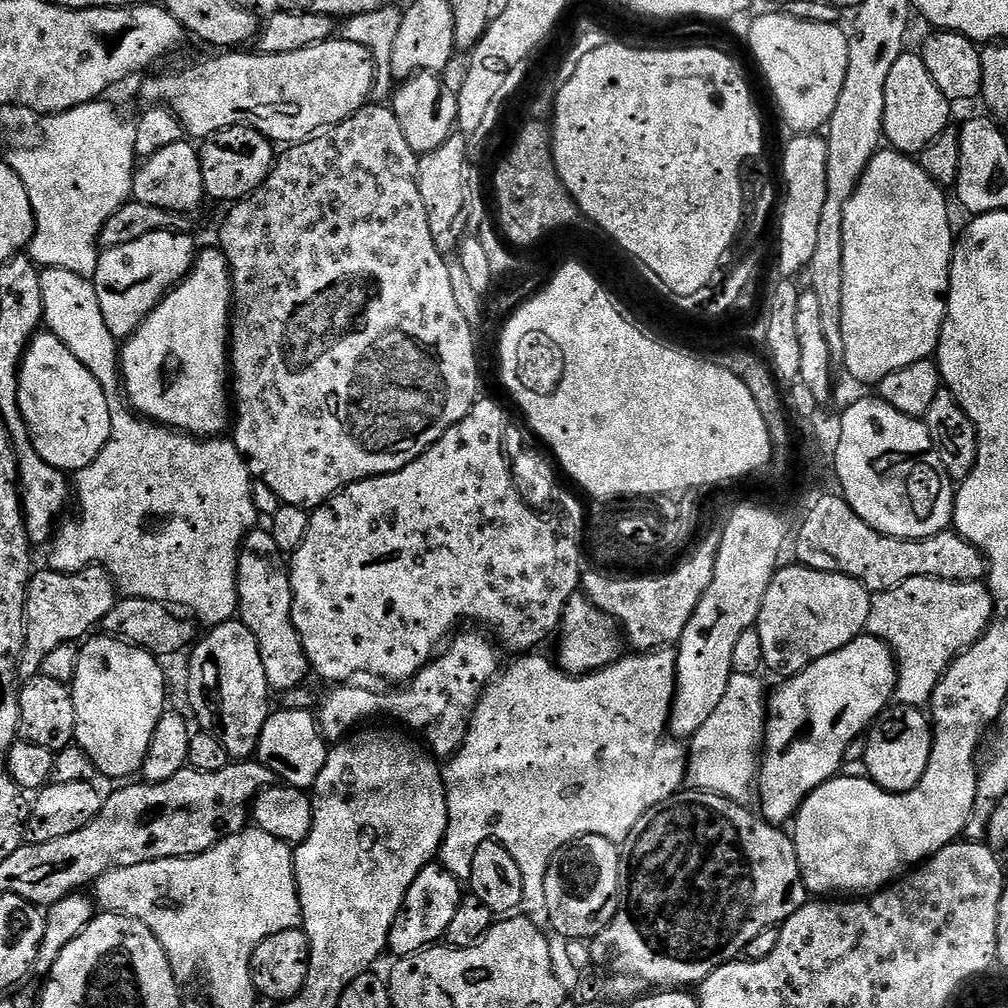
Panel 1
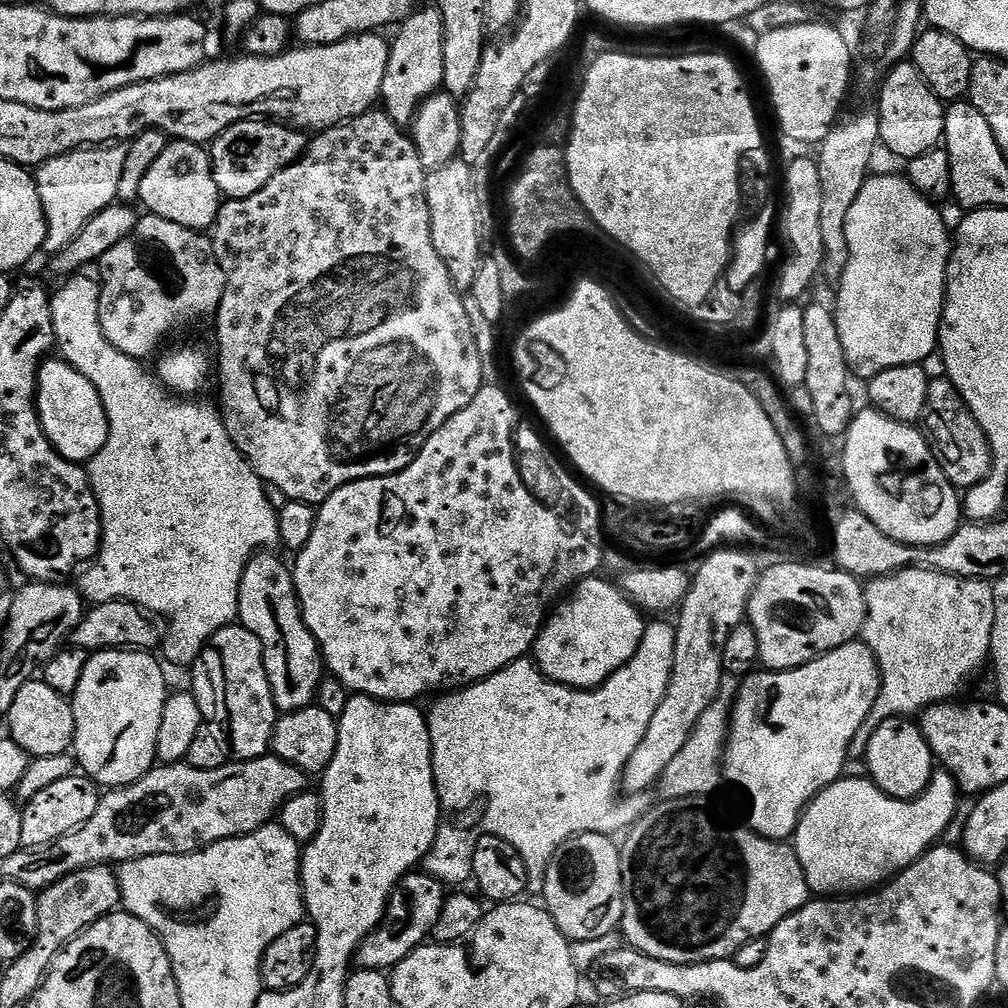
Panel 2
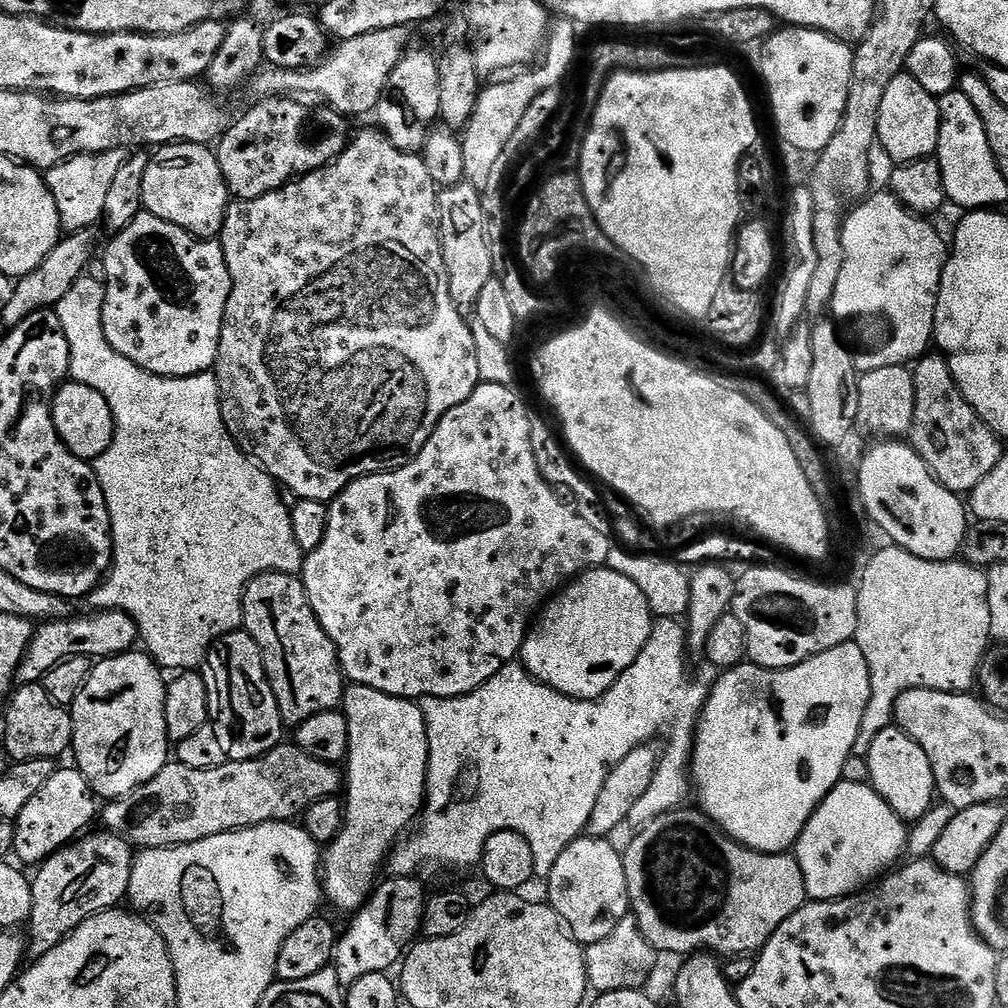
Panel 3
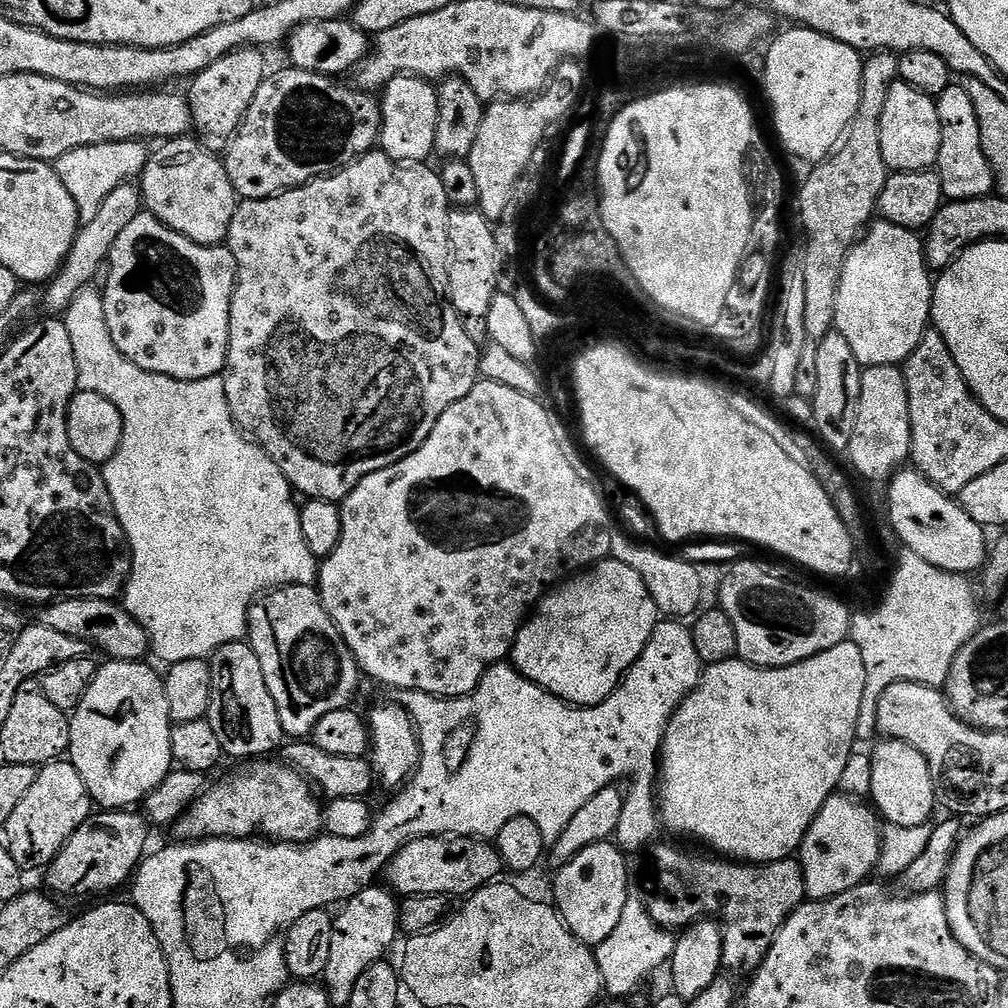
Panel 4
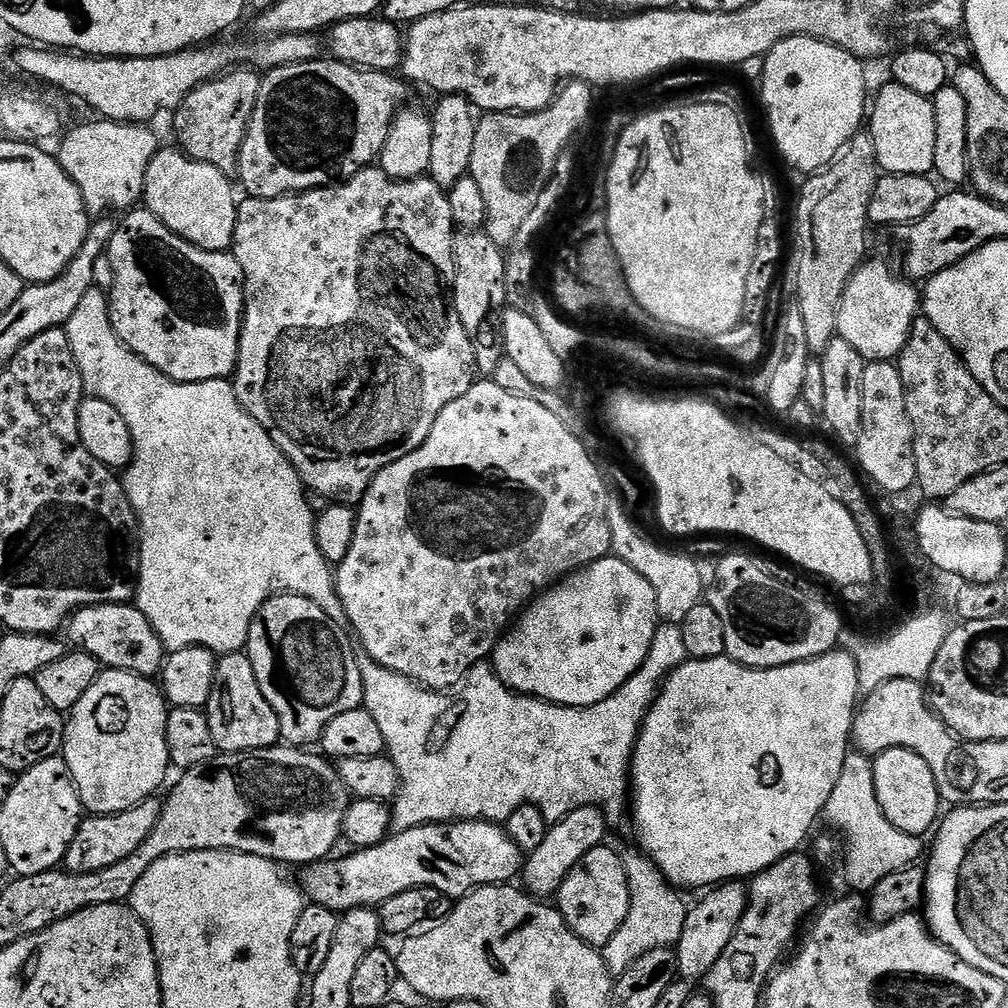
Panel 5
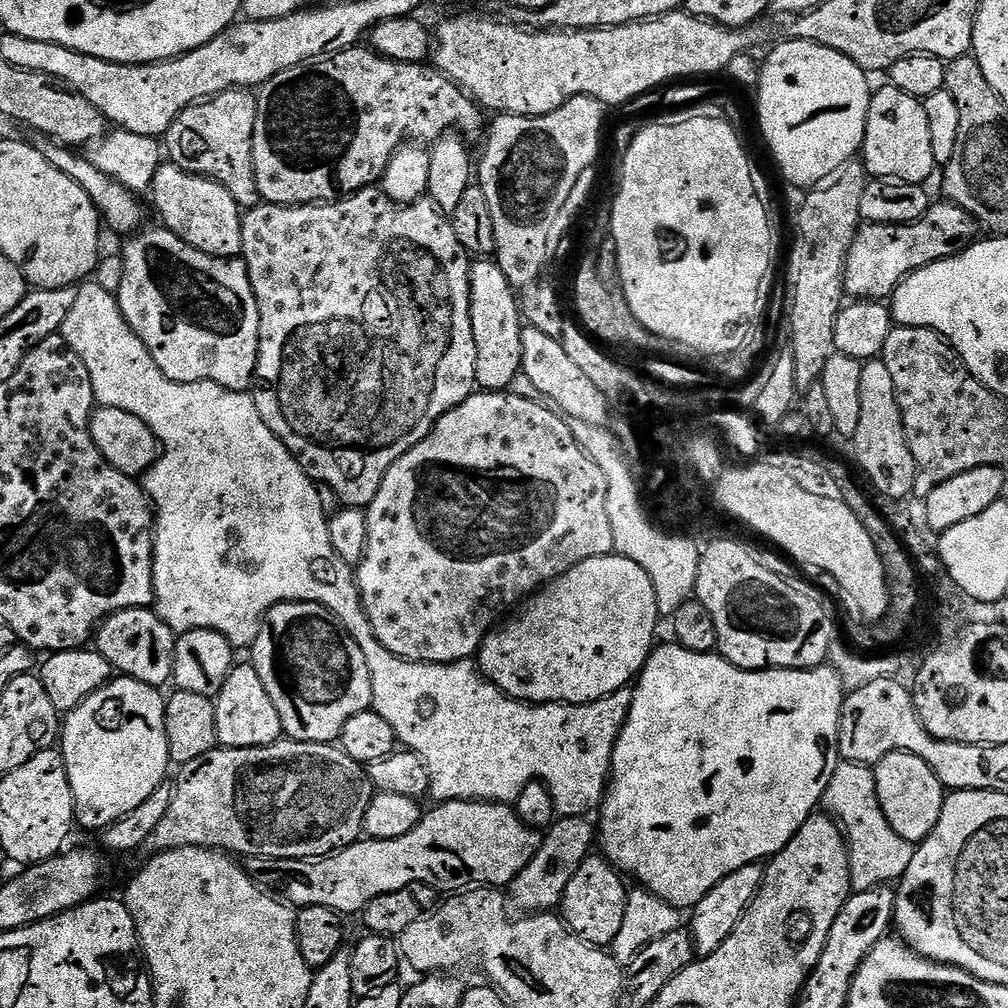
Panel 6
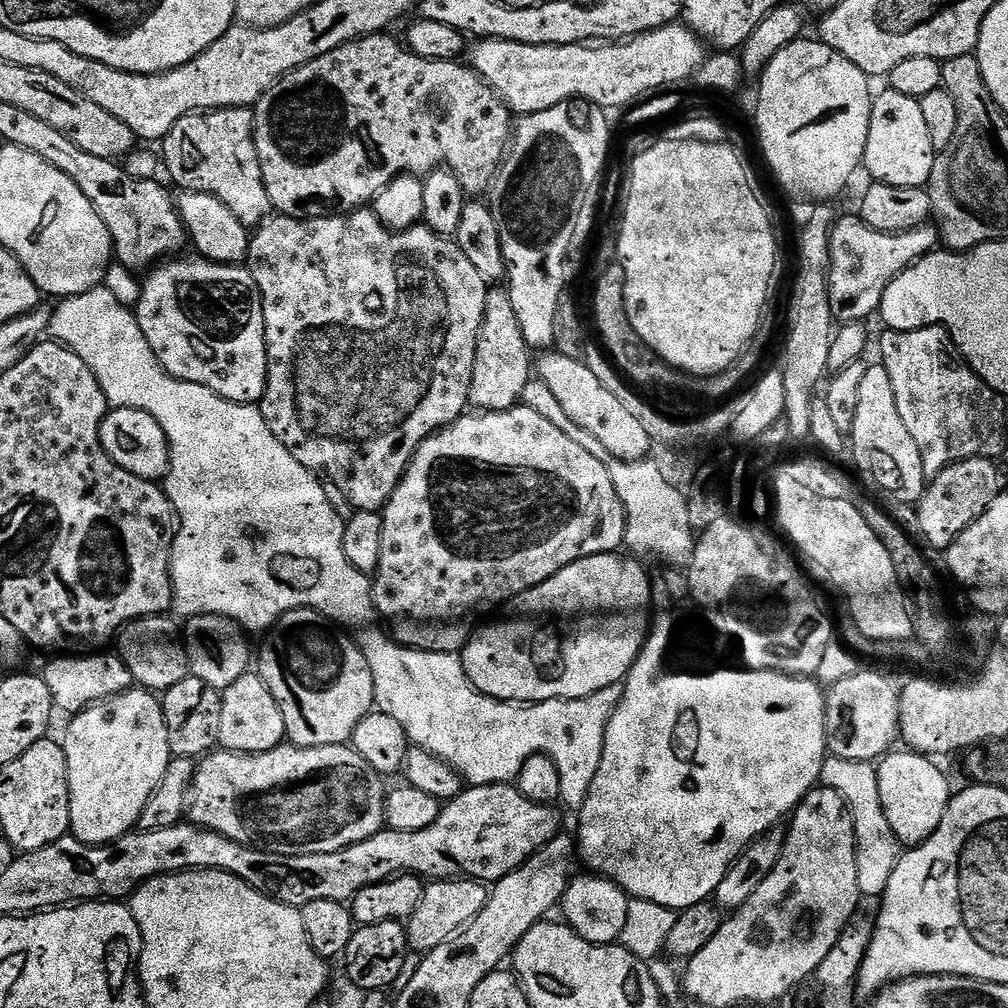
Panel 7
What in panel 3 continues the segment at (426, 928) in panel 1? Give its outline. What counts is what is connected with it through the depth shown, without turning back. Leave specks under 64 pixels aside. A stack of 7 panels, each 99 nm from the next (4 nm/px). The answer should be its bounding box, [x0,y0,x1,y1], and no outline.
[331,875,426,986]

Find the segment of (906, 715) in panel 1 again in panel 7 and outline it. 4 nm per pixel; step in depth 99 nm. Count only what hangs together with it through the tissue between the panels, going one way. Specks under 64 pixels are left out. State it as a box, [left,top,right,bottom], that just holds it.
[876,750,954,845]

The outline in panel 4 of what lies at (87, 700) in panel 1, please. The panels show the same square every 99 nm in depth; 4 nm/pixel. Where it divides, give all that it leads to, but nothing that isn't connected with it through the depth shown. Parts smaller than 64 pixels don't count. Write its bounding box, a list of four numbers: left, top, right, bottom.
[67,660,173,810]

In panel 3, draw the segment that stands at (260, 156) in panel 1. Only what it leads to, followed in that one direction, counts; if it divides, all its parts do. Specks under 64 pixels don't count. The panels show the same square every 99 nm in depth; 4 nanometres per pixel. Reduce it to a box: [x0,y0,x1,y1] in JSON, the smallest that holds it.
[215,96,350,200]

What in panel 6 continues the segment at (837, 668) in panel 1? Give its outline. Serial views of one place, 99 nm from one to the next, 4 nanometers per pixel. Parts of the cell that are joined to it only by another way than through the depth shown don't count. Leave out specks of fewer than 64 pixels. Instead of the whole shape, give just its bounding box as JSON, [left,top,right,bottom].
[598,642,846,910]

